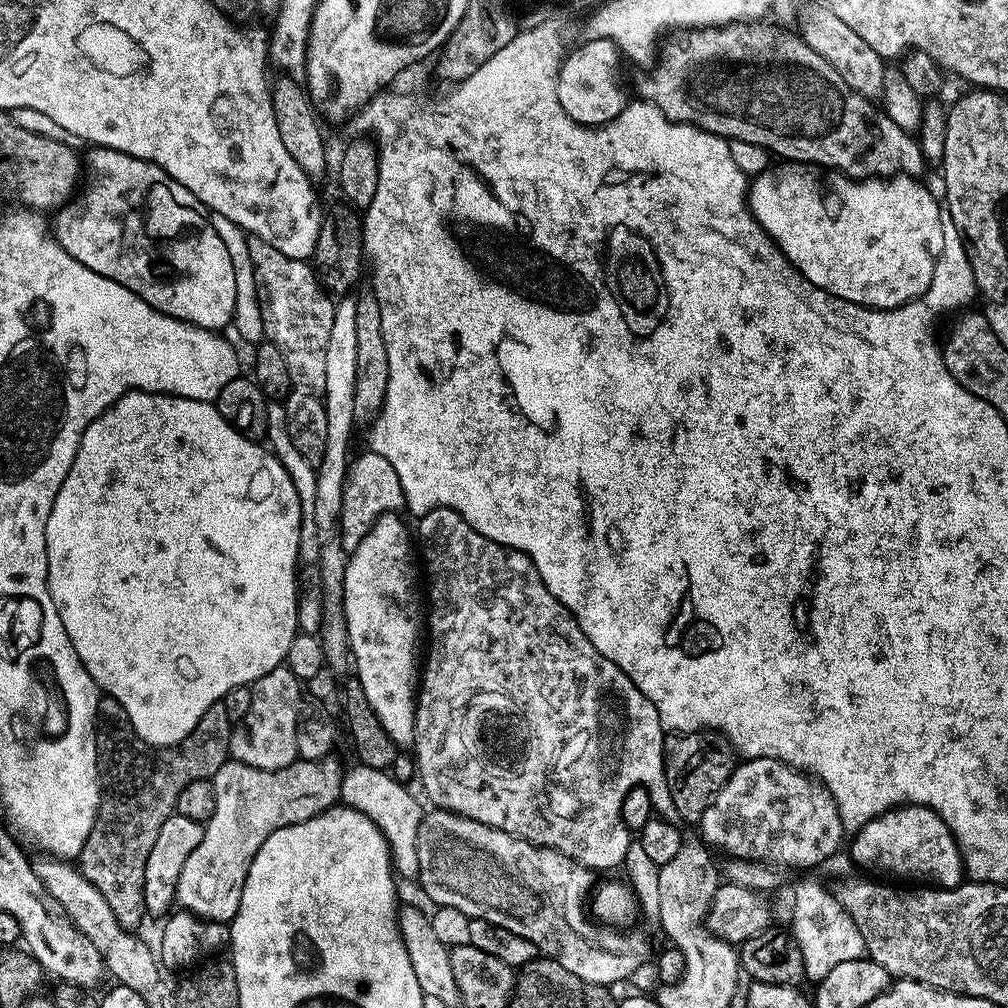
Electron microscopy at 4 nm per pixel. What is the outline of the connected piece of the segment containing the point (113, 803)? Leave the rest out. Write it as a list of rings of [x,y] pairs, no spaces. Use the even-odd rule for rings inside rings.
[[[101,695],[96,707],[96,763],[100,766],[100,808],[96,811],[96,821],[80,851],[78,867],[81,874],[99,890],[102,898],[110,902],[110,910],[114,910],[114,918],[118,918],[123,928],[139,929],[139,924],[146,920],[146,858],[150,858],[150,850],[158,838],[162,822],[166,822],[166,818],[175,813],[178,794],[182,794],[182,790],[186,790],[190,782],[211,780],[230,759],[228,746],[233,727],[234,722],[230,714],[226,714],[226,706],[221,702],[210,706],[210,710],[202,714],[198,726],[194,726],[194,730],[190,730],[190,734],[186,734],[182,742],[171,744],[168,748],[156,748],[132,729],[126,710],[113,696]],[[100,844],[112,844],[112,852],[100,852]]]

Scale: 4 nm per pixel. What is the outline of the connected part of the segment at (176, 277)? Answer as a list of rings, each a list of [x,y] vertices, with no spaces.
[[[93,147],[91,151],[88,160],[86,156],[86,171],[82,176],[82,187],[79,189],[78,195],[55,213],[56,221],[51,221],[50,224],[50,231],[62,246],[62,250],[66,250],[66,254],[78,258],[78,262],[82,262],[82,266],[94,270],[94,274],[102,274],[106,278],[126,286],[126,290],[138,294],[138,298],[142,298],[149,306],[162,314],[185,320],[187,324],[197,324],[200,328],[213,330],[228,328],[233,323],[232,315],[235,306],[234,263],[231,261],[229,251],[226,250],[225,243],[218,236],[218,231],[214,230],[214,226],[211,225],[208,209],[200,203],[198,197],[190,194],[190,190],[186,190],[186,186],[182,186],[177,180],[170,178],[170,174],[166,174],[156,164],[139,160],[130,154],[122,154],[113,148]]]

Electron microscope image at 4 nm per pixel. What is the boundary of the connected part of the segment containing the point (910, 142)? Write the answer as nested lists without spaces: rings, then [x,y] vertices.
[[[745,22],[725,24],[722,28],[680,30],[669,35],[663,41],[656,63],[643,73],[639,99],[658,106],[668,120],[677,124],[693,124],[729,142],[741,140],[756,148],[769,148],[784,162],[819,166],[858,180],[901,174],[923,177],[926,161],[919,143],[894,126],[888,116],[879,111],[868,112],[869,101],[846,86],[842,74],[822,54],[814,54],[803,38],[776,28],[771,28],[768,22]]]

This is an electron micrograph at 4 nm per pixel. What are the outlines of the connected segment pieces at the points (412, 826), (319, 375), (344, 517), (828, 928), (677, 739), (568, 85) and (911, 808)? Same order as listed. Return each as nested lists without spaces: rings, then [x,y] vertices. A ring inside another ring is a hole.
[[[359,762],[353,763],[353,765],[352,769],[349,767],[345,771],[342,778],[340,800],[347,807],[366,814],[366,818],[370,818],[370,822],[374,822],[374,826],[378,826],[378,830],[382,830],[382,834],[388,843],[388,849],[392,852],[392,867],[395,875],[401,881],[415,881],[420,874],[418,826],[422,822],[425,809],[420,808],[415,794],[411,792],[413,789],[407,784],[399,784],[392,777],[391,771],[371,768]]]
[[[249,235],[247,241],[265,337],[282,352],[291,383],[297,389],[323,389],[326,382],[326,346],[330,343],[337,301],[325,292],[315,267],[308,260],[286,258],[282,250],[274,250],[270,242],[258,236]]]
[[[365,450],[360,457],[348,465],[348,477],[342,490],[342,514],[340,515],[340,544],[344,551],[351,554],[358,542],[370,534],[374,522],[387,512],[399,513],[405,507],[402,494],[402,482],[398,482],[398,473],[394,466],[382,458],[382,454]]]
[[[804,880],[796,888],[792,896],[792,928],[790,935],[800,947],[800,967],[805,977],[818,982],[834,970],[841,962],[854,962],[865,959],[866,953],[862,934],[858,934],[858,926],[848,916],[848,912],[840,905],[839,899],[832,896],[820,884],[812,880]]]
[[[711,730],[668,734],[664,738],[664,774],[662,783],[668,787],[672,808],[692,826],[699,825],[706,806],[722,790],[738,763],[737,753],[724,733]]]
[[[584,40],[581,48],[576,48],[567,53],[558,74],[558,102],[562,102],[562,110],[576,124],[585,126],[599,126],[609,124],[616,116],[624,115],[624,106],[629,103],[630,95],[624,89],[624,72],[620,69],[622,53],[614,42],[609,40]]]
[[[902,804],[898,808],[890,808],[878,818],[866,822],[866,826],[857,830],[851,839],[853,862],[858,867],[865,868],[868,871],[865,873],[873,877],[891,878],[893,881],[904,880],[896,882],[933,888],[959,888],[965,879],[964,860],[960,857],[960,847],[956,845],[952,831],[946,826],[946,822],[942,822],[938,813],[921,804]]]

